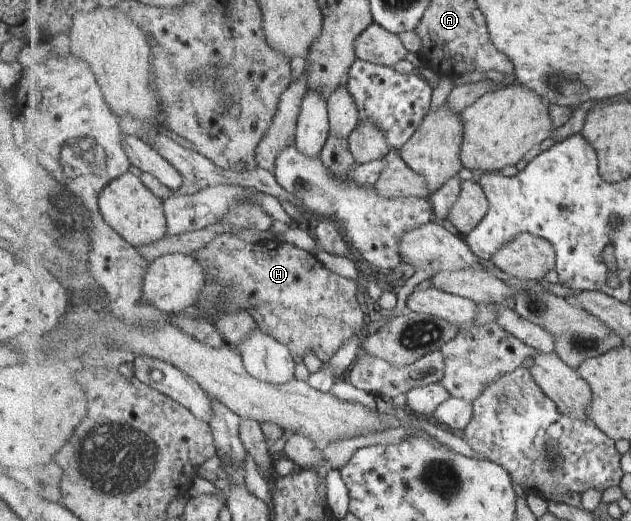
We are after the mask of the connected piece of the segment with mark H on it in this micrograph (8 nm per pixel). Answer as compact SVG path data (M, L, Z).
M224 233L208 242L203 248L190 252L188 256L194 256L198 260L207 278L198 294L198 302L192 310L198 311L215 324L218 322L218 316L229 311L238 312L238 309L242 309L248 312L262 332L271 328L280 330L280 343L292 352L296 363L304 362L306 354L310 352L314 352L322 363L330 362L334 354L368 324L367 314L364 314L363 307L360 306L362 302L356 280L330 272L314 255L288 242L273 238L248 244L239 240L235 234Z

